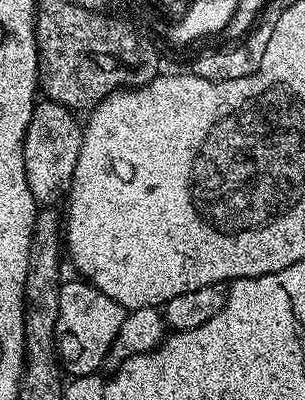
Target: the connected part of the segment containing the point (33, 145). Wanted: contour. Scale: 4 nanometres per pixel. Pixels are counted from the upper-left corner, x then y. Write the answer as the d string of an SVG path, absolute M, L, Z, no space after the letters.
M48 99L38 100L33 107L31 123L27 123L27 133L23 139L23 167L27 171L27 183L31 187L31 195L38 202L53 203L57 196L64 194L73 183L73 177L77 173L79 163L79 151L81 150L82 122L76 121L74 110L60 105Z

